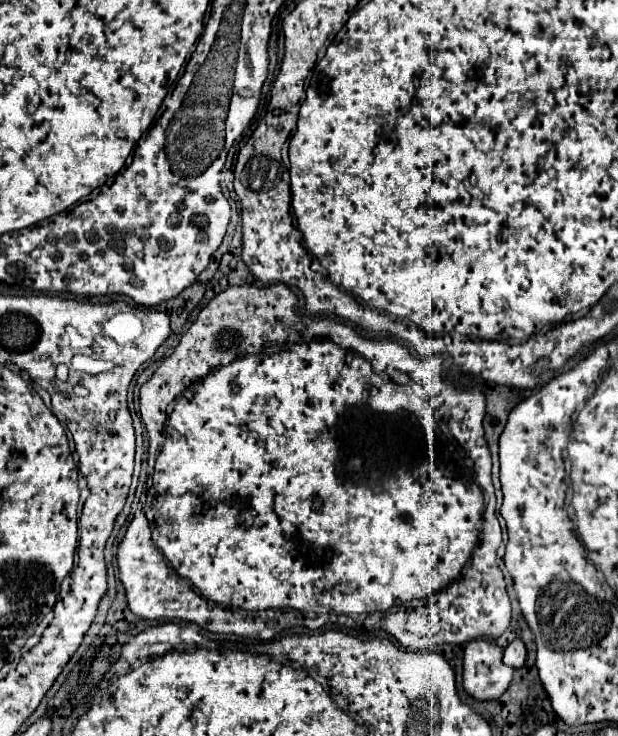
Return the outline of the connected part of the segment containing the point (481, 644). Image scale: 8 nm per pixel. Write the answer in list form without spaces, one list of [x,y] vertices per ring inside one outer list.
[[[483,637],[465,645],[463,657],[463,687],[479,701],[497,699],[511,683],[513,667],[503,663],[503,647]]]

